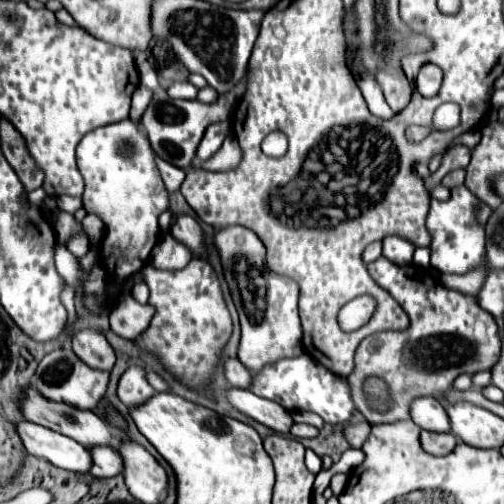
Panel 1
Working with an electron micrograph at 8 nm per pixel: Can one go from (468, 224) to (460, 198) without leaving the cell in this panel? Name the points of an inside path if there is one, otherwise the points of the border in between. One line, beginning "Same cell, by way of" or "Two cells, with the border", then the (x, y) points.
Same cell, by way of (469, 211)

